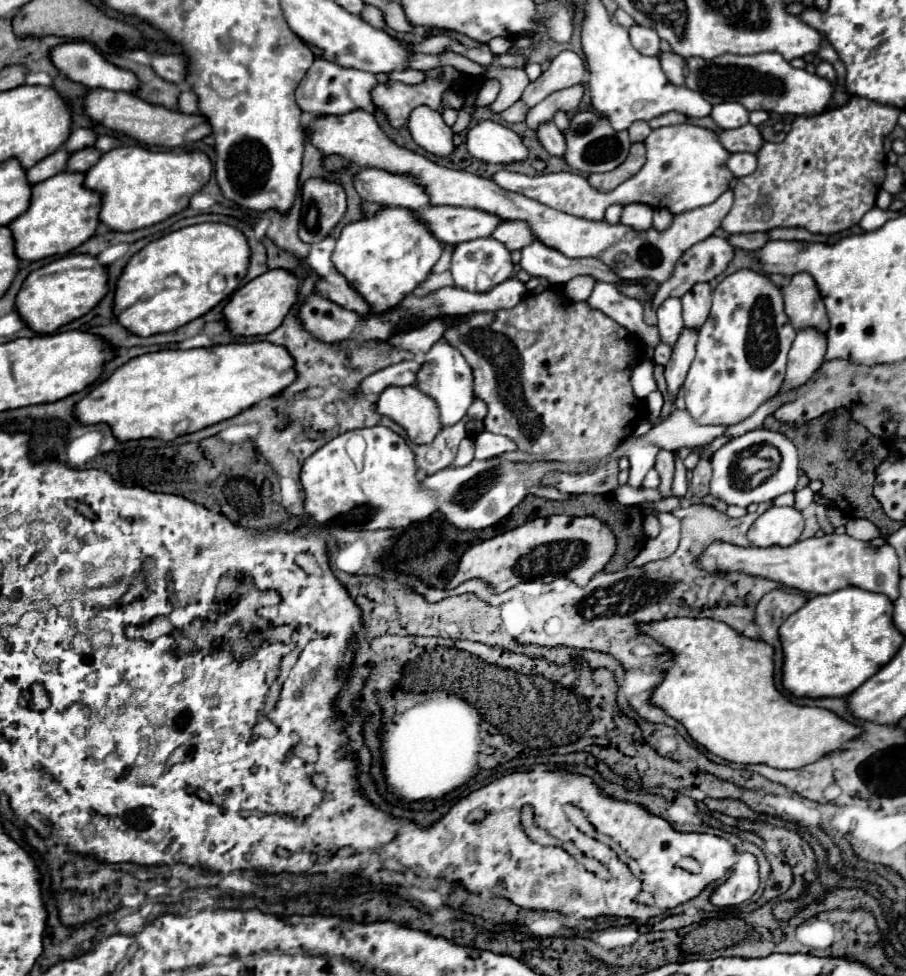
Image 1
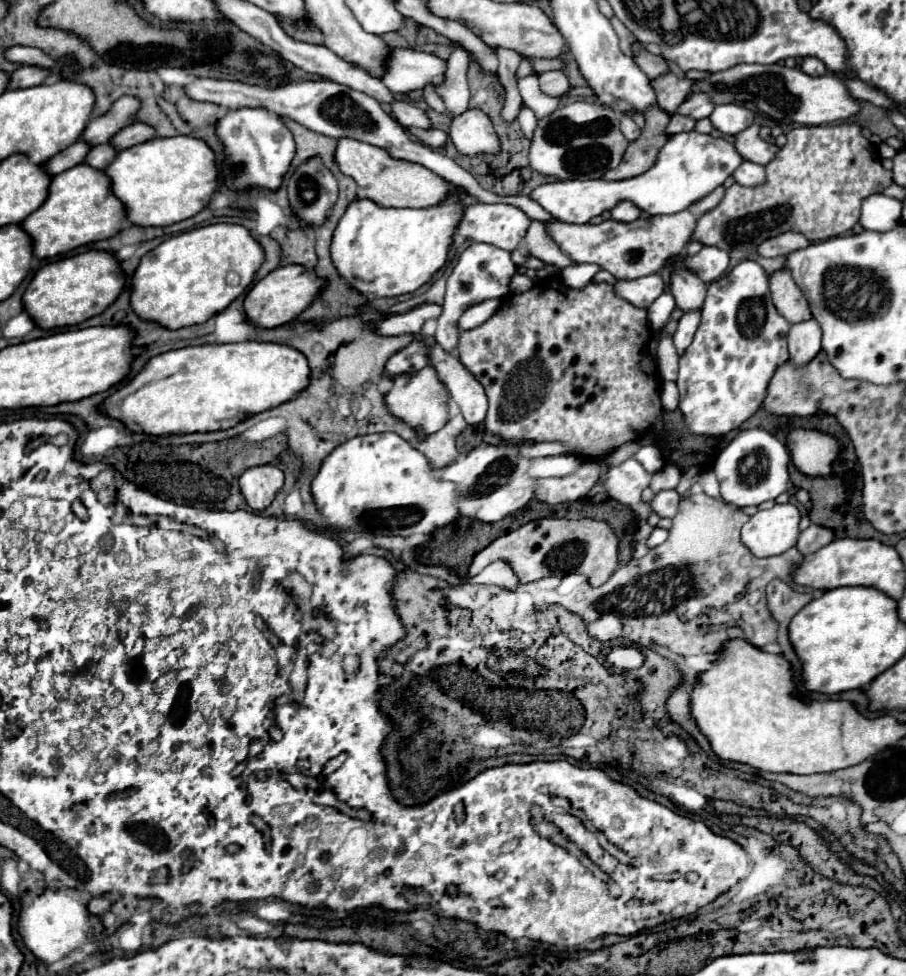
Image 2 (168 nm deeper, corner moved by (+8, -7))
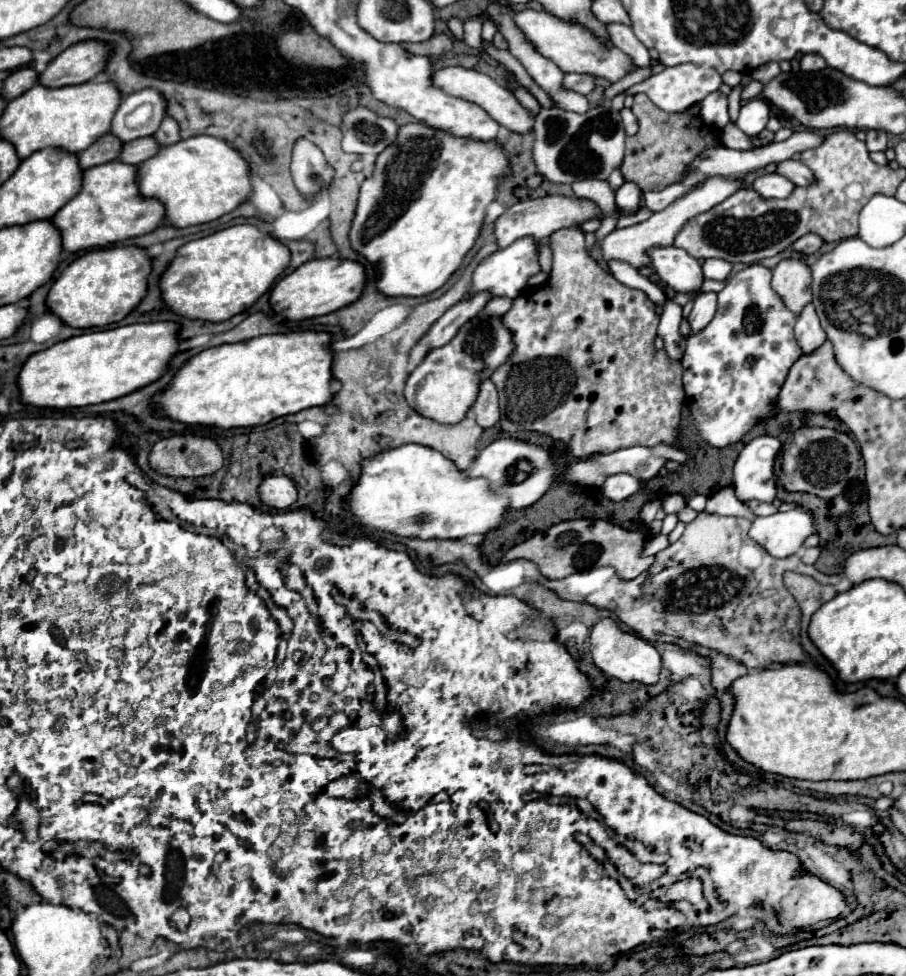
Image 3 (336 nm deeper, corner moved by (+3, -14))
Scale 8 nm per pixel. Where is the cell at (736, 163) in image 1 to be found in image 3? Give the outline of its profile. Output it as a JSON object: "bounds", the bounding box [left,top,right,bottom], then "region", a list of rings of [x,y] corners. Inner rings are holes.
{"bounds":[752,174,796,198],"region":[[[766,174],[756,178],[752,188],[762,196],[762,198],[788,198],[792,190],[796,188],[794,182],[784,178],[782,174]]]}

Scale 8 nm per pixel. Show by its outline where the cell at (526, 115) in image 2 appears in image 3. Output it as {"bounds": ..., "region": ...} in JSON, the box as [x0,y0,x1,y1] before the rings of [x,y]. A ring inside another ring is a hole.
{"bounds":[512,88,540,114],"region":[[[518,88],[518,90],[512,90],[512,92],[516,94],[516,98],[520,100],[520,104],[522,104],[526,110],[532,110],[532,114],[538,114],[540,104],[538,104],[538,100],[536,100],[526,88]]]}

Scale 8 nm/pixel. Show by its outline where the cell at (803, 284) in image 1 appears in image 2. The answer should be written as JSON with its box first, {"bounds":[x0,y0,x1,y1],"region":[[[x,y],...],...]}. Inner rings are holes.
{"bounds":[769,269,811,323],"region":[[[787,269],[775,271],[769,277],[769,285],[771,285],[771,299],[779,315],[783,315],[789,323],[801,323],[811,319],[809,303]]]}

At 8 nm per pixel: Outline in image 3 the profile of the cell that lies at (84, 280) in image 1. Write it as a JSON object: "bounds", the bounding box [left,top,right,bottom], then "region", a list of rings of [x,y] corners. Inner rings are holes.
{"bounds":[48,246,152,328],"region":[[[112,246],[74,260],[48,292],[48,308],[72,328],[102,328],[126,318],[148,292],[152,258],[138,246]]]}

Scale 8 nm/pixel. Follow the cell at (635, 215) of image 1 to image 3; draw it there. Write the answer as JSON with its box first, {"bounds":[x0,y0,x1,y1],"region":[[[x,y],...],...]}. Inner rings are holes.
{"bounds":[616,182,640,214],"region":[[[624,182],[618,190],[616,190],[616,204],[620,206],[620,210],[624,214],[632,214],[636,212],[636,208],[640,206],[640,188],[636,182]]]}

